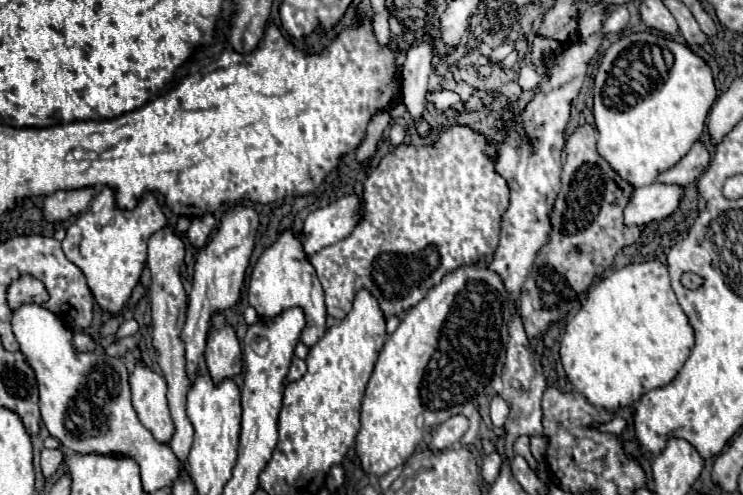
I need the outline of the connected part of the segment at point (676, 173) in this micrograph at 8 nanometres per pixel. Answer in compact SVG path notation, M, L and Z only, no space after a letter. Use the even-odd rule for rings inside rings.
M697 141L691 151L669 171L661 173L657 177L657 181L661 183L677 183L677 185L689 185L691 181L699 179L703 175L703 171L707 169L711 161L711 153L707 153L707 147L703 141Z

